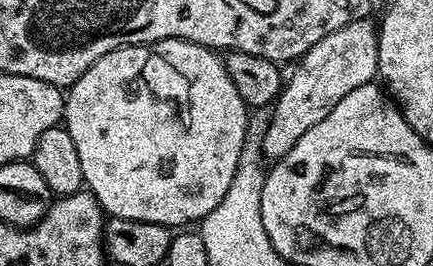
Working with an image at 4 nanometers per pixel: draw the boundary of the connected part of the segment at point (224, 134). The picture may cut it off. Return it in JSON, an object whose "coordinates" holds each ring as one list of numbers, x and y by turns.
{"coordinates":[[160,40,154,44,126,44,123,48,103,54,99,62,91,65,68,88,63,126,71,134,71,142,75,142,75,150,79,150,79,166,83,166,84,187,93,193,106,214,112,218,127,218,135,222,155,222,170,230,177,230,182,226,196,225,204,216,211,214,211,210,215,210,219,202,223,202,223,194,227,194,231,187,231,178,235,178,239,154,243,154,250,115,250,109,235,88,231,74,225,69,224,59,214,49,193,44,190,40]]}

